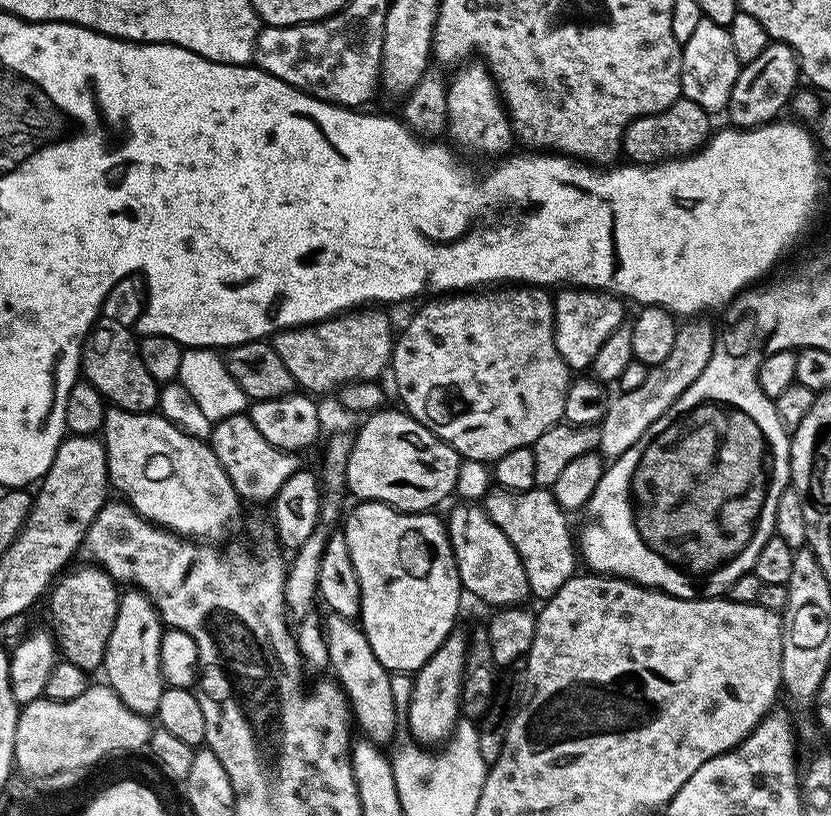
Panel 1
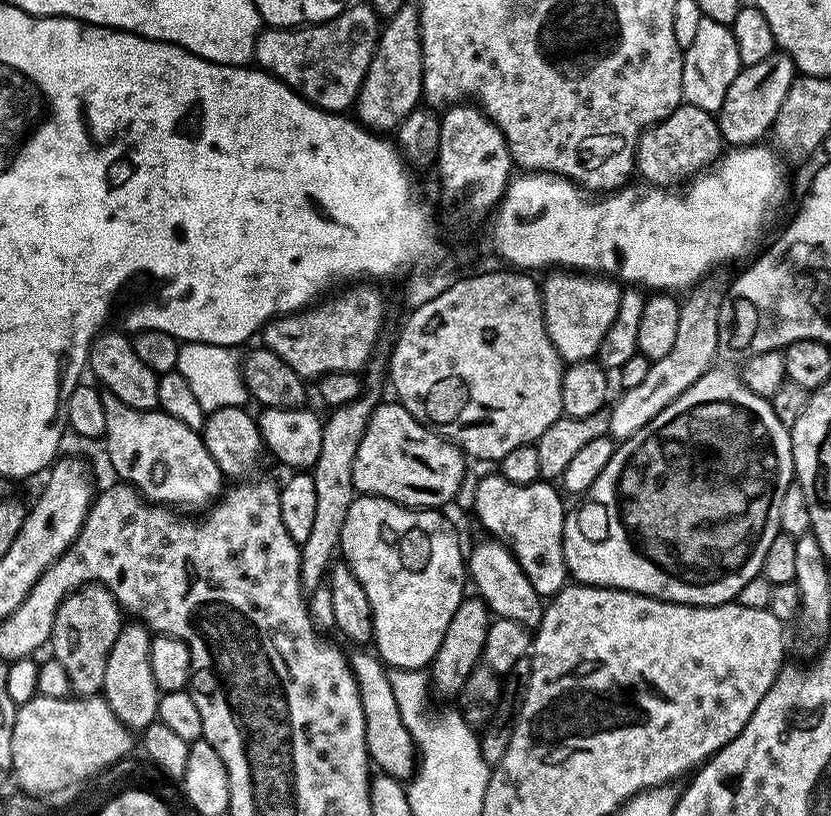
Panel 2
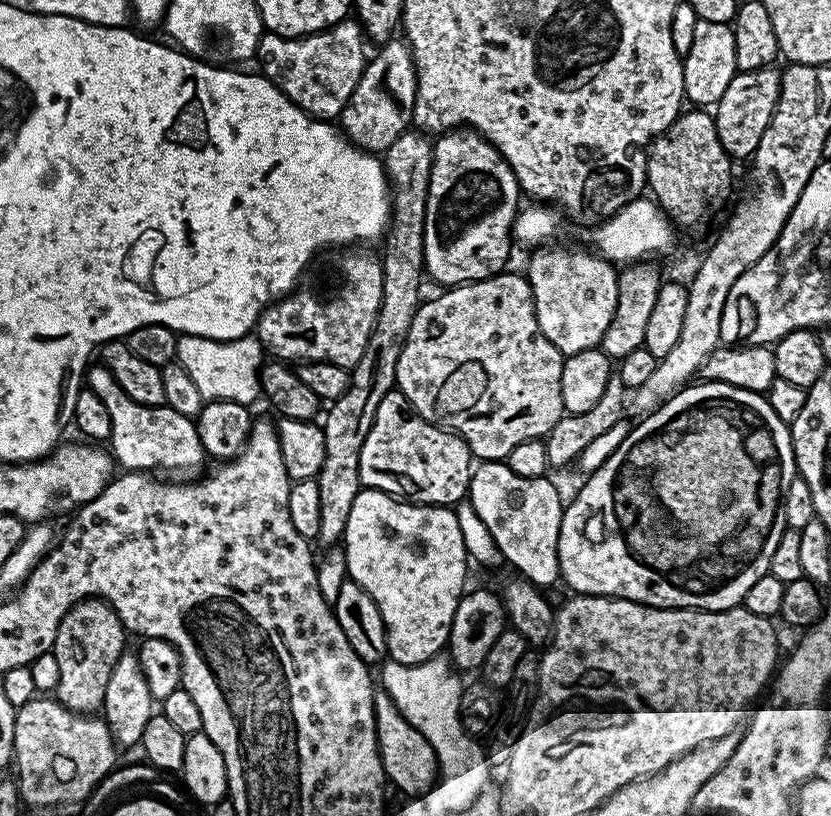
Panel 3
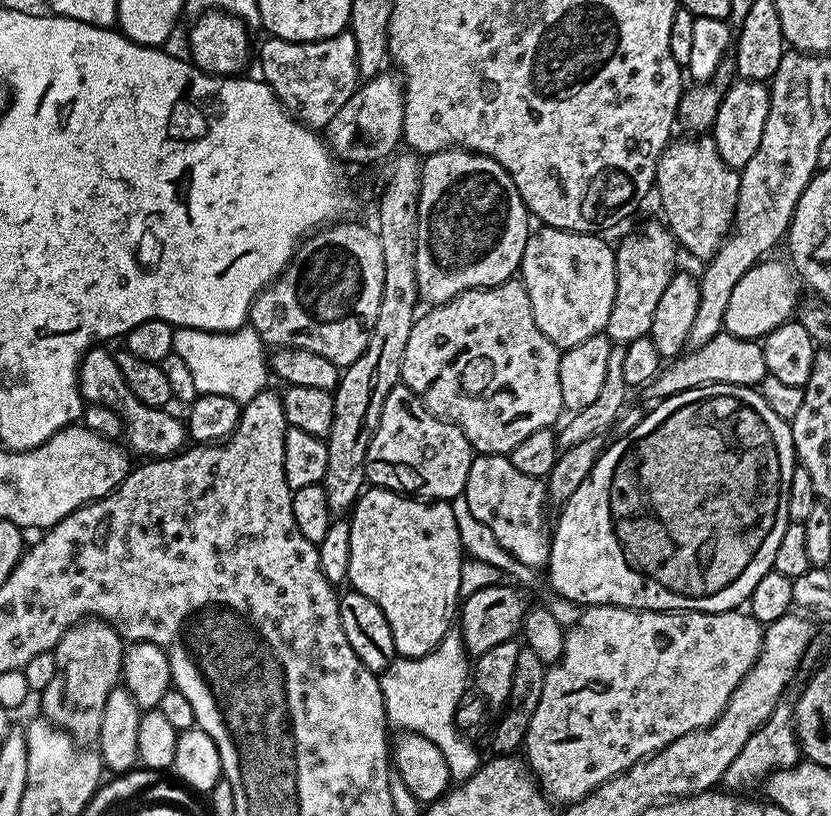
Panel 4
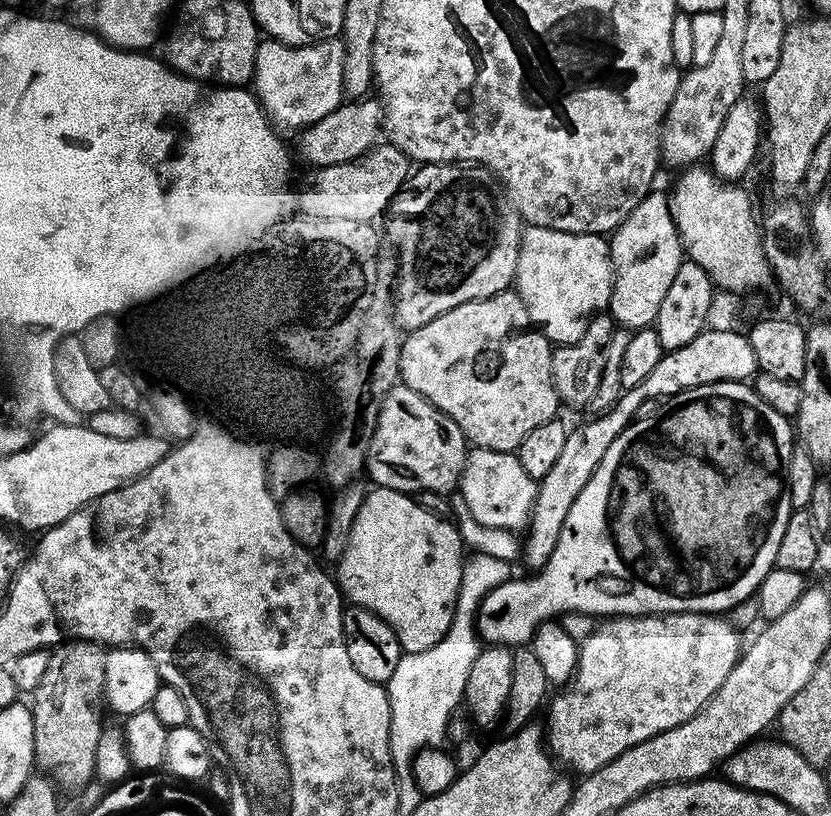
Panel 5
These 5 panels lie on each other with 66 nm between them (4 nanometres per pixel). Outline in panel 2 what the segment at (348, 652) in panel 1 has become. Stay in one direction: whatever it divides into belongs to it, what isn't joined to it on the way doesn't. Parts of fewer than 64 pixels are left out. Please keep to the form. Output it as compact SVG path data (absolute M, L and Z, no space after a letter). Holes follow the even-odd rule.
M356 650L356 653L351 653L350 663L358 682L358 694L362 698L362 714L366 714L369 761L383 775L407 782L412 779L418 767L418 753L410 730L406 730L402 722L402 714L398 714L398 702L394 702L394 694L390 690L389 669L368 650Z

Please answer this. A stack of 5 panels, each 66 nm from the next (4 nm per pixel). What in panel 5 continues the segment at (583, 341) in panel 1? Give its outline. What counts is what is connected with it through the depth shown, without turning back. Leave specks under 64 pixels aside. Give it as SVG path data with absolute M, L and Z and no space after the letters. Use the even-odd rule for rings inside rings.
M525 227L520 234L520 253L518 254L518 266L516 267L516 279L514 281L515 291L520 293L524 299L524 305L528 307L528 316L532 320L533 325L543 332L547 340L552 341L553 345L573 344L578 342L578 338L582 338L582 334L586 334L588 322L592 319L594 313L600 314L608 307L608 299L612 293L612 255L608 249L609 241L603 235L594 232L563 232L562 230L554 230L553 228L533 228Z

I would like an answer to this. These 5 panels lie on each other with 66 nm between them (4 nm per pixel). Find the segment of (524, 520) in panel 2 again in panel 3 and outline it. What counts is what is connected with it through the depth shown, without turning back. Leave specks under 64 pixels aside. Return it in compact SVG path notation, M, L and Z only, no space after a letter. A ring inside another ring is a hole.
M486 460L472 469L466 499L478 518L489 528L503 559L517 568L523 579L541 590L560 580L558 534L564 517L565 501L548 476L522 478L506 462Z

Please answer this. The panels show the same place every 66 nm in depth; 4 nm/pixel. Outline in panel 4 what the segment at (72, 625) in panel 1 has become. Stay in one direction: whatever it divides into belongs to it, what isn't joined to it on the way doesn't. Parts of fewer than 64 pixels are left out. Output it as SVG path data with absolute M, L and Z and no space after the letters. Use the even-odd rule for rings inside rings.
M85 618L80 620L62 638L54 649L56 669L54 678L46 690L39 693L43 719L68 732L77 742L95 741L100 735L102 710L106 710L106 698L117 687L124 667L125 641L116 629L105 620Z

